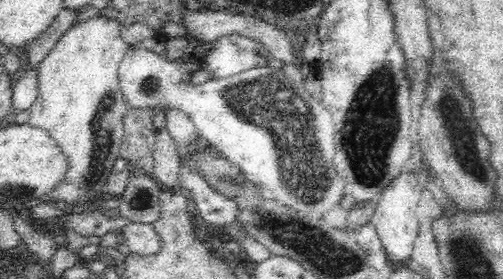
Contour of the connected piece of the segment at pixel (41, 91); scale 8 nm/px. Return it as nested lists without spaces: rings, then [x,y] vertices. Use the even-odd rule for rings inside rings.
[[[91,17],[83,23],[71,25],[45,58],[36,67],[37,98],[31,105],[28,124],[48,131],[57,144],[68,155],[69,171],[60,185],[45,195],[45,201],[65,201],[67,210],[80,210],[82,207],[99,206],[106,196],[101,192],[107,176],[110,174],[114,161],[120,156],[121,138],[124,132],[123,116],[128,110],[124,94],[119,85],[118,67],[126,54],[129,45],[120,35],[122,25],[115,19]]]

